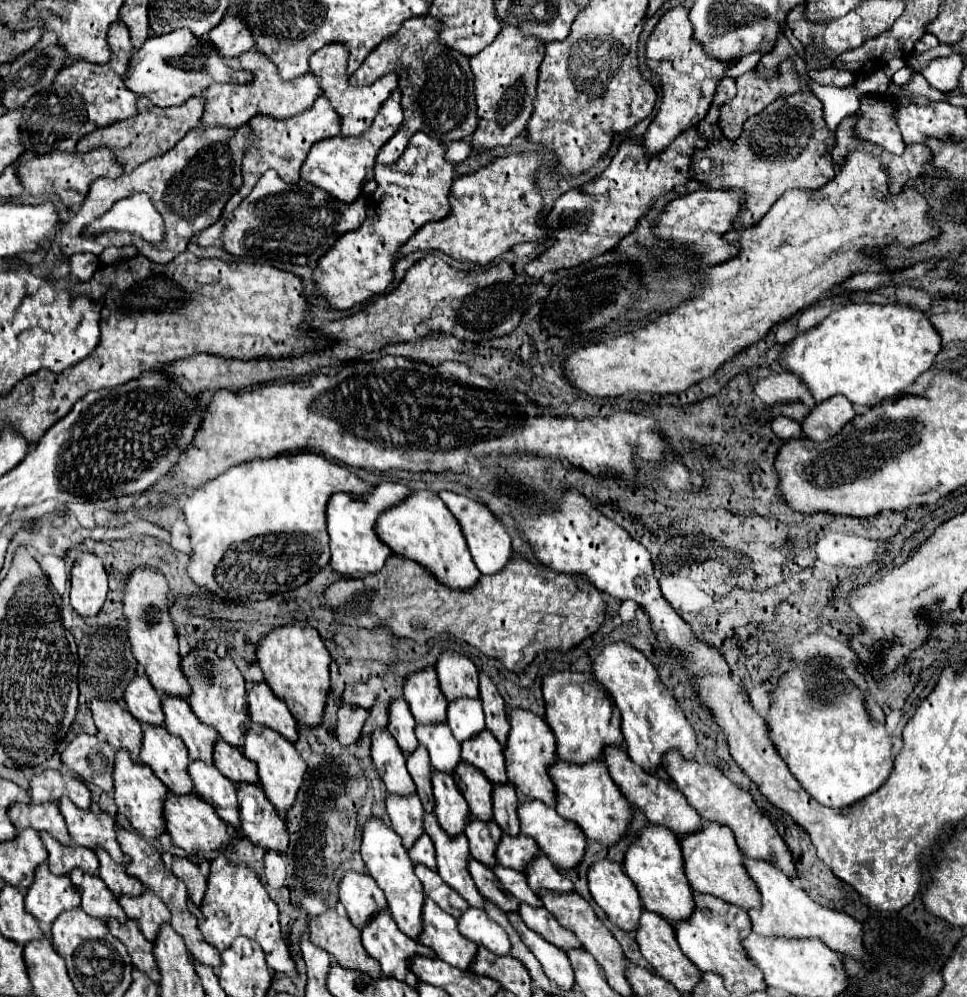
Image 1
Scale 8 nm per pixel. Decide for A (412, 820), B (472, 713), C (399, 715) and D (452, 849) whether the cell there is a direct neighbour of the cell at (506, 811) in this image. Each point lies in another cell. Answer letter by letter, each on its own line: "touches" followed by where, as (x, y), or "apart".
A: apart
B: apart
C: apart
D: apart

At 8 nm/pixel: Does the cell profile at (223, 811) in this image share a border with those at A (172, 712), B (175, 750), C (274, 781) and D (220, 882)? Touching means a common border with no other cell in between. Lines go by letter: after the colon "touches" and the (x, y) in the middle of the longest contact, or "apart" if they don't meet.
A: touches (202, 761)
B: touches (190, 777)
C: apart
D: apart

